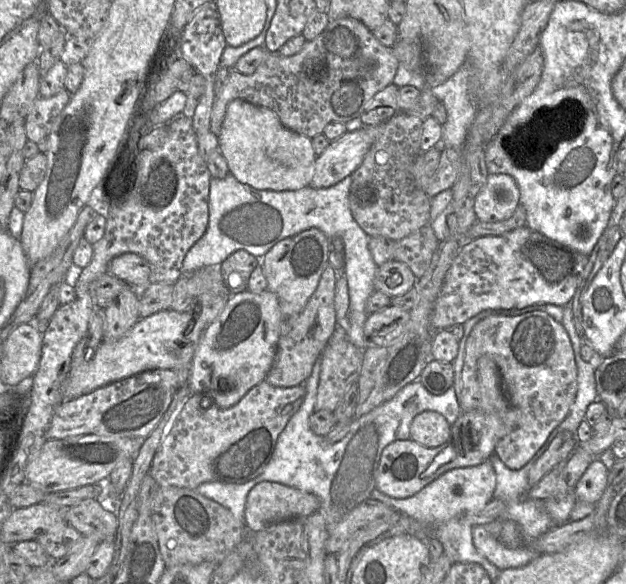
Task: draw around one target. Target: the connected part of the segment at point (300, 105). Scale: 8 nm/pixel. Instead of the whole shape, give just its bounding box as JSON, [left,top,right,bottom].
[210,17,399,138]

